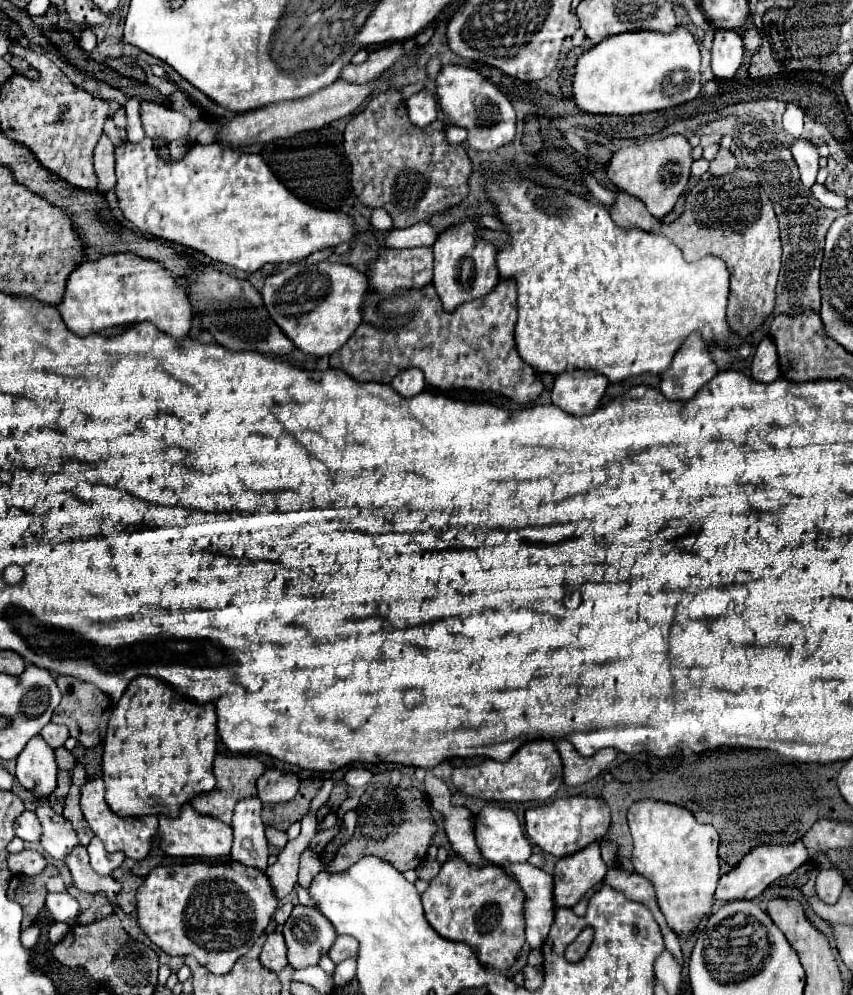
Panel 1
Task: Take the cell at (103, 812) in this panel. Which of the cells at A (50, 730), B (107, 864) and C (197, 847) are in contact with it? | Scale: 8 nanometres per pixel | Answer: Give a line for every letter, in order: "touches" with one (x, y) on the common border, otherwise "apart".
A: apart
B: touches (105, 847)
C: touches (157, 824)

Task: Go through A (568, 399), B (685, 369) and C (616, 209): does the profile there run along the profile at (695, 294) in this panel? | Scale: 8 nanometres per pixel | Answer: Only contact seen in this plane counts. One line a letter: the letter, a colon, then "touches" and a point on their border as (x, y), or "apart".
A: touches (585, 372)
B: touches (681, 345)
C: touches (683, 257)

